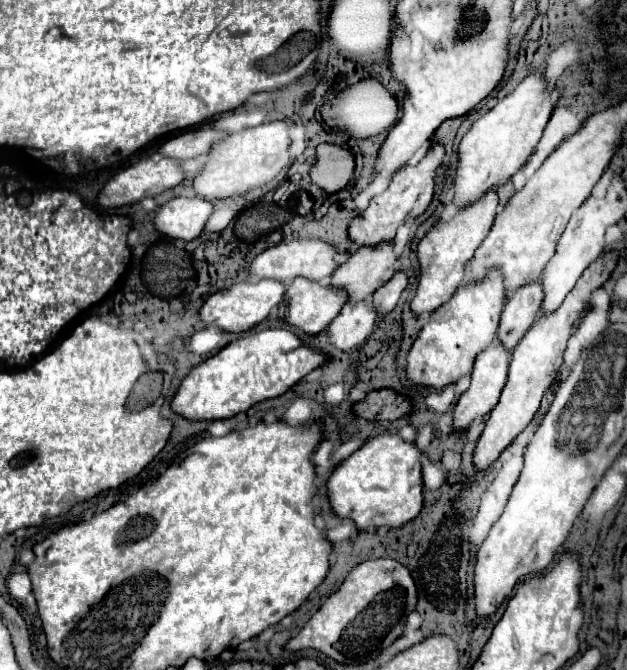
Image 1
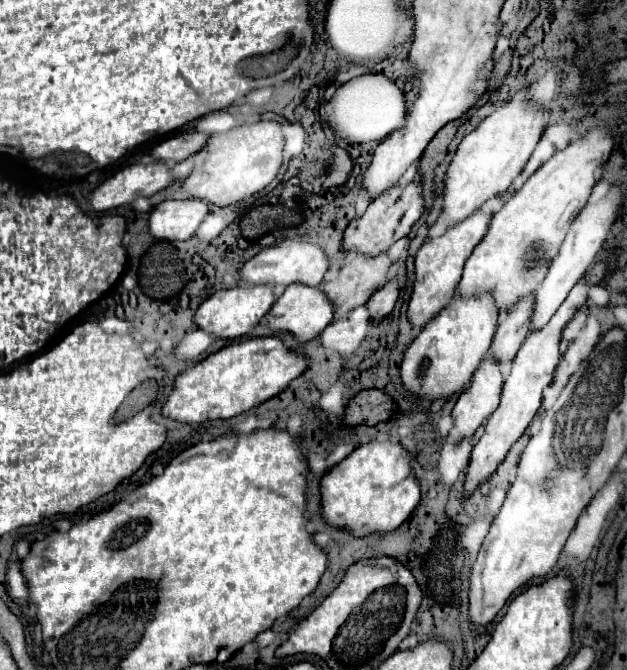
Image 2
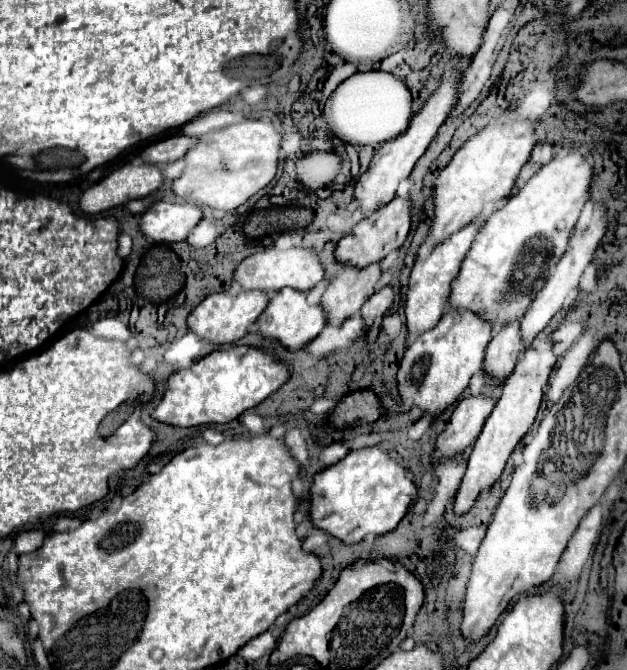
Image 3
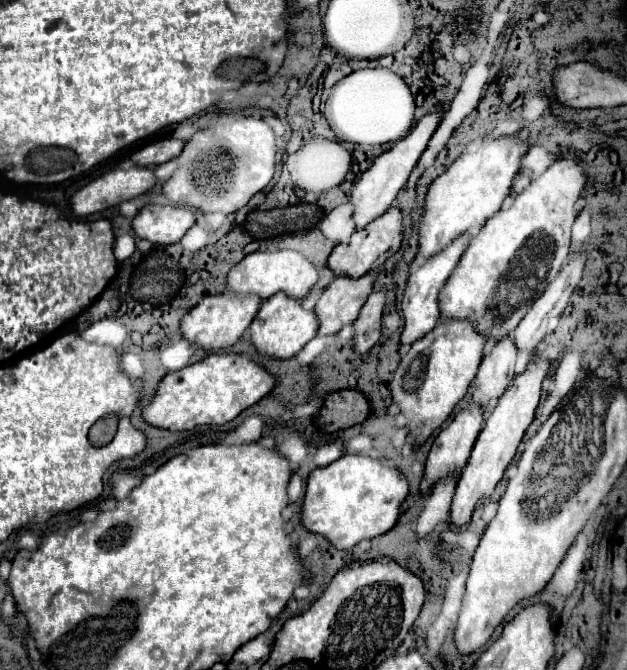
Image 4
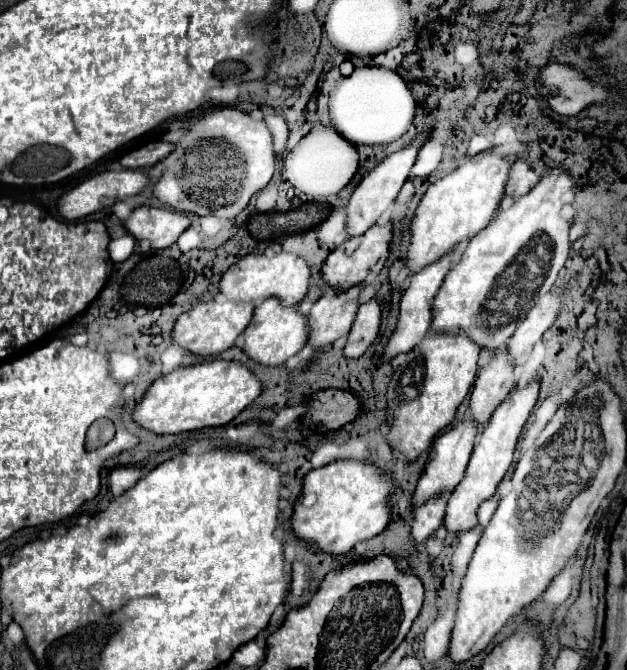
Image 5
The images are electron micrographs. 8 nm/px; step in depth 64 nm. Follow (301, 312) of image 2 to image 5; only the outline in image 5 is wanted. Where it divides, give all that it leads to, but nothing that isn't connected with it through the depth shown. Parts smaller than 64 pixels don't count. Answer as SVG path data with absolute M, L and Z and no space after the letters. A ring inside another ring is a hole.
M264 300L254 308L254 316L248 328L240 336L240 348L262 366L282 366L290 356L298 354L308 340L306 316L300 314L294 306L284 308L278 300Z

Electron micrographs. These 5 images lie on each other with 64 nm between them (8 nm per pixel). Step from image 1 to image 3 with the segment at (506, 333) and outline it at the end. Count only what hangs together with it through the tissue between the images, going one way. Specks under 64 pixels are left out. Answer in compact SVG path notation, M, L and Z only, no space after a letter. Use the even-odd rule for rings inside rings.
M520 322L502 326L500 332L488 344L484 366L482 366L482 376L492 380L496 386L502 386L506 378L514 372L520 344L522 344Z

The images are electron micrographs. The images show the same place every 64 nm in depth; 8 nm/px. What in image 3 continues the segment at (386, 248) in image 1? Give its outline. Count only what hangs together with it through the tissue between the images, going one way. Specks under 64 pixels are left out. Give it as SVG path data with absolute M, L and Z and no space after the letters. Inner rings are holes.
M370 264L362 270L344 266L342 274L330 280L320 300L320 306L328 314L328 326L340 326L344 320L360 312L362 304L374 294L374 286L380 276L380 264Z

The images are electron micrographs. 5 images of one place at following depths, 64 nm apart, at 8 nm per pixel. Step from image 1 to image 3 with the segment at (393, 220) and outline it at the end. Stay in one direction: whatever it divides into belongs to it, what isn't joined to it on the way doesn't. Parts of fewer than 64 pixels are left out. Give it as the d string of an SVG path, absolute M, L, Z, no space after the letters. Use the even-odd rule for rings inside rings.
M394 198L386 206L382 206L378 212L374 212L370 218L358 222L346 238L342 238L334 250L334 256L338 262L346 262L354 268L366 268L368 264L382 262L392 250L400 248L410 232L410 200L408 198Z

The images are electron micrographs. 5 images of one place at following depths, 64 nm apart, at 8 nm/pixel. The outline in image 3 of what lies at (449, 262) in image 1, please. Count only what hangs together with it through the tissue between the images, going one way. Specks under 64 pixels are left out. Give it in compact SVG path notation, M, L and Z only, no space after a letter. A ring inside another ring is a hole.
M468 224L466 228L458 230L456 234L452 234L448 240L444 240L442 244L438 244L428 258L424 258L422 262L416 262L408 280L408 294L406 294L406 302L404 302L404 312L406 312L406 328L408 334L420 336L426 330L432 330L446 304L448 304L448 294L450 294L450 282L456 278L460 262L464 260L464 256L468 254L474 238L478 234L478 228L474 224Z

